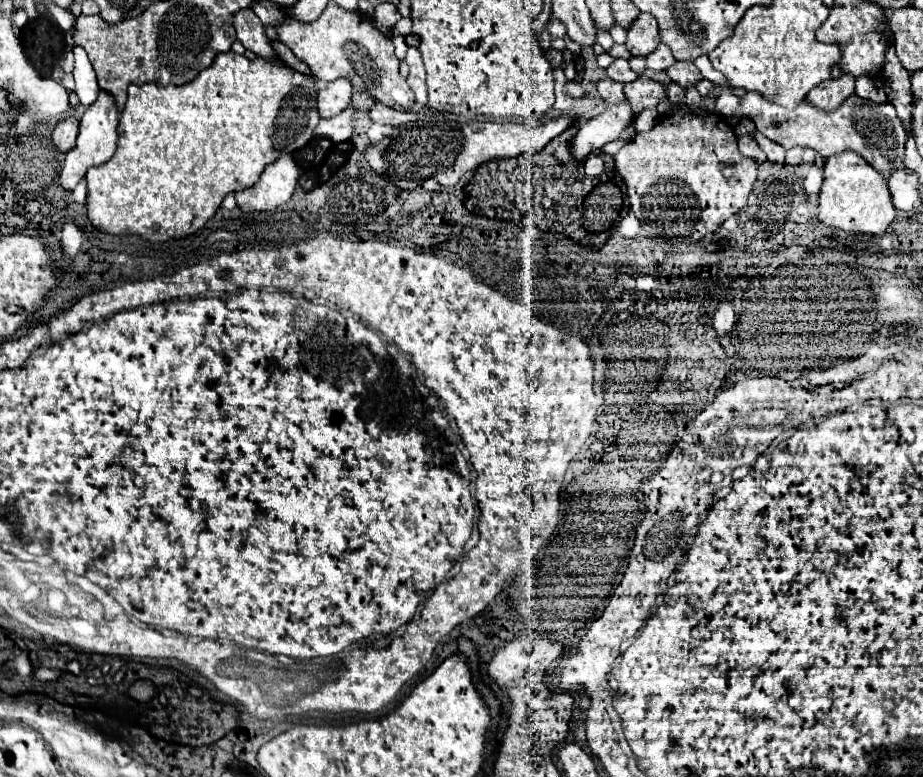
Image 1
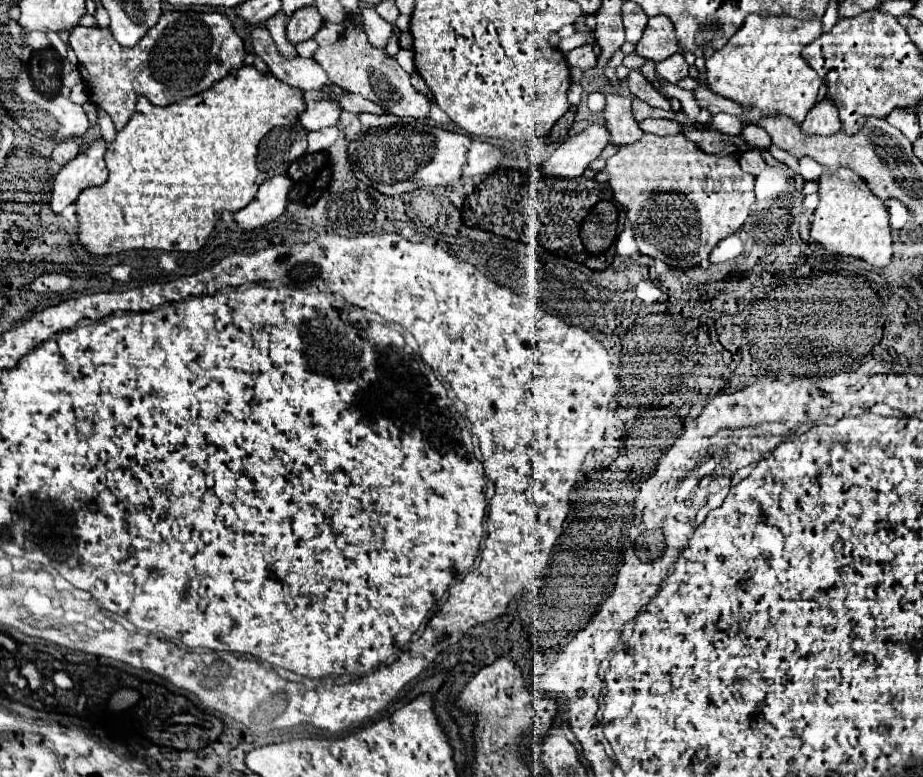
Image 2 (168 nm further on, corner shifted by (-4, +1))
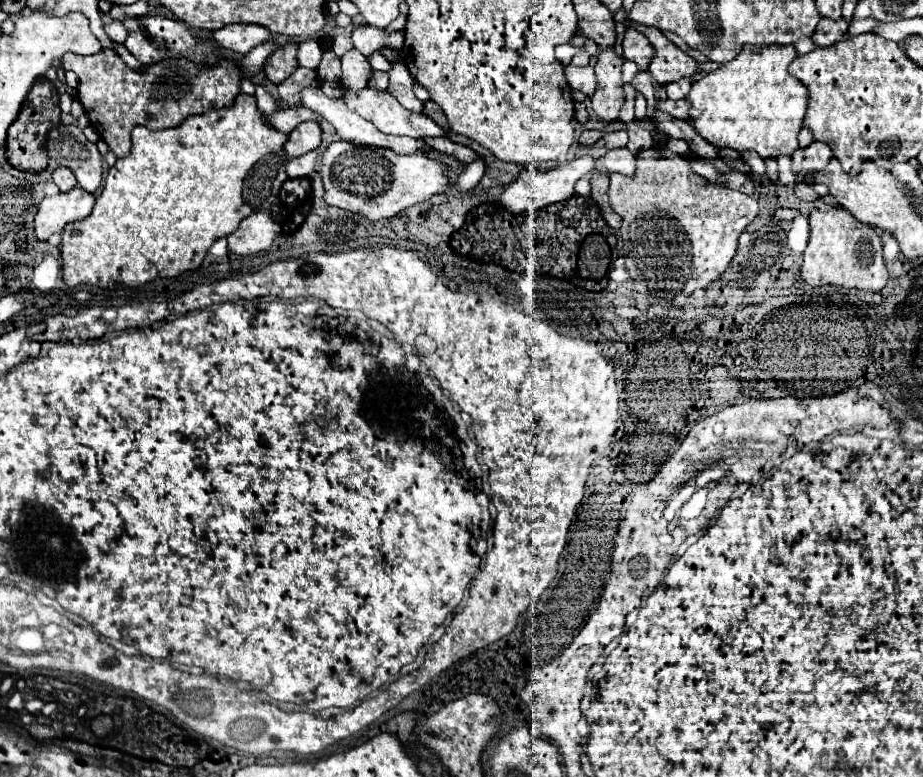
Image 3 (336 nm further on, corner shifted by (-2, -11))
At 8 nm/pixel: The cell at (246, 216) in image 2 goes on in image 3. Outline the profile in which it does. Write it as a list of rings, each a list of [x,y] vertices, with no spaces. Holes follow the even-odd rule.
[[[257,211],[241,221],[227,237],[229,251],[235,255],[255,255],[267,251],[275,239],[275,221],[269,213]]]

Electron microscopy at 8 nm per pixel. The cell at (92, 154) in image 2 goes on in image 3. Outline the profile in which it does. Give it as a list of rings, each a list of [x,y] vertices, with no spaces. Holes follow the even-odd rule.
[[[75,187],[69,193],[45,197],[35,215],[35,239],[47,241],[49,235],[63,231],[67,223],[89,217],[95,205],[95,197]]]

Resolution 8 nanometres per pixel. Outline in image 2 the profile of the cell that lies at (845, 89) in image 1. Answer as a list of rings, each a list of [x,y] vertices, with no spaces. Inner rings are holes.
[[[825,97],[809,109],[809,115],[801,123],[801,129],[807,135],[833,135],[841,129],[841,119],[837,119],[837,107],[833,101]]]

